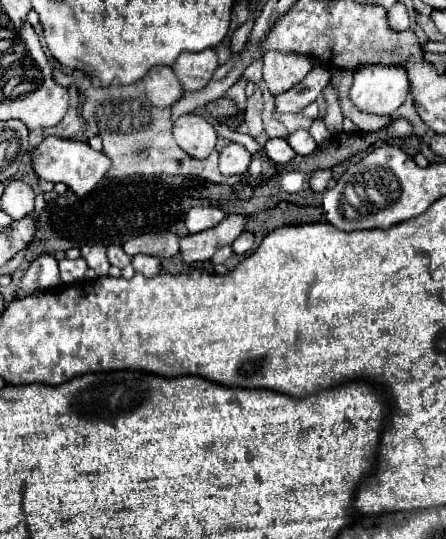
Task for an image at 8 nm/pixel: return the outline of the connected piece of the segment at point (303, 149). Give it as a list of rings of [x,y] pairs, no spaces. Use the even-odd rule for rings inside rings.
[[[299,129],[299,131],[291,133],[291,135],[287,137],[287,143],[293,147],[293,151],[295,151],[297,155],[311,155],[311,153],[317,149],[313,137],[311,137],[309,131],[305,131],[305,129]]]

